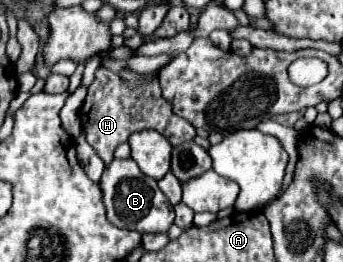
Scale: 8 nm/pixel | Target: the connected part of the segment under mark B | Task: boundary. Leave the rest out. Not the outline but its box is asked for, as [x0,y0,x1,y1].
[101,160,175,234]

